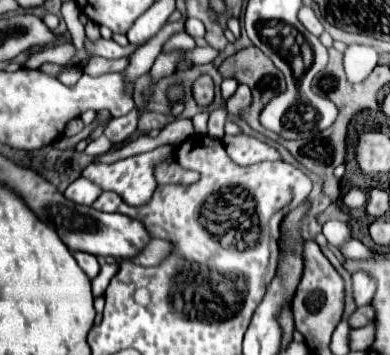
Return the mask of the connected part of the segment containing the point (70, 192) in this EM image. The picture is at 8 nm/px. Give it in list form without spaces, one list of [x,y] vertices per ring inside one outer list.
[[[75,180],[67,190],[65,196],[69,200],[73,200],[75,204],[93,204],[97,200],[97,196],[101,194],[97,184],[91,184],[89,180]]]

